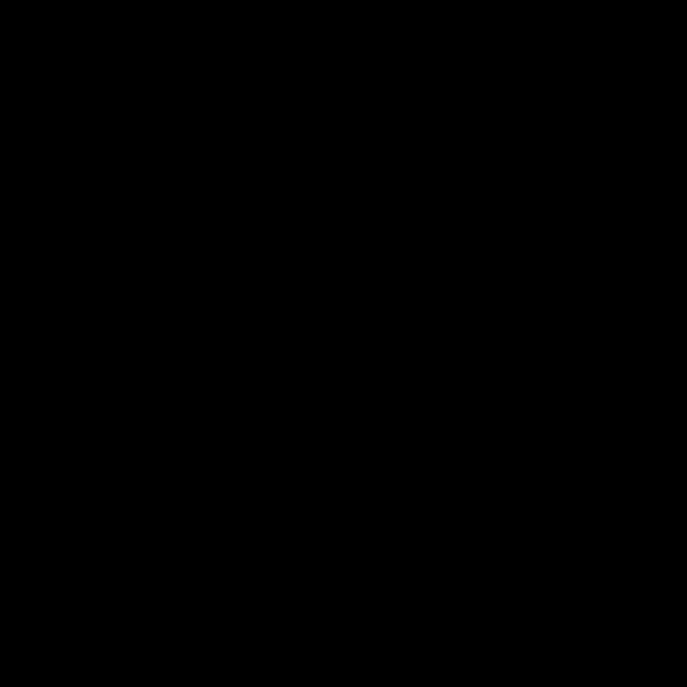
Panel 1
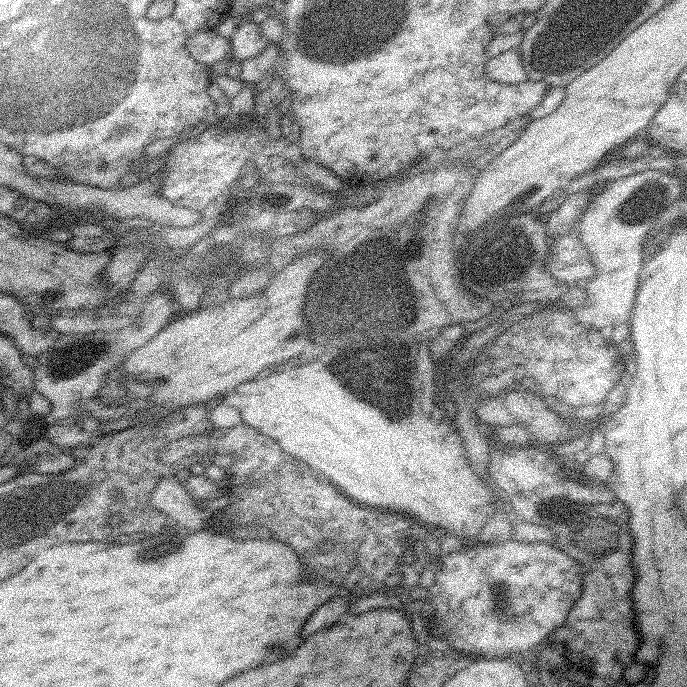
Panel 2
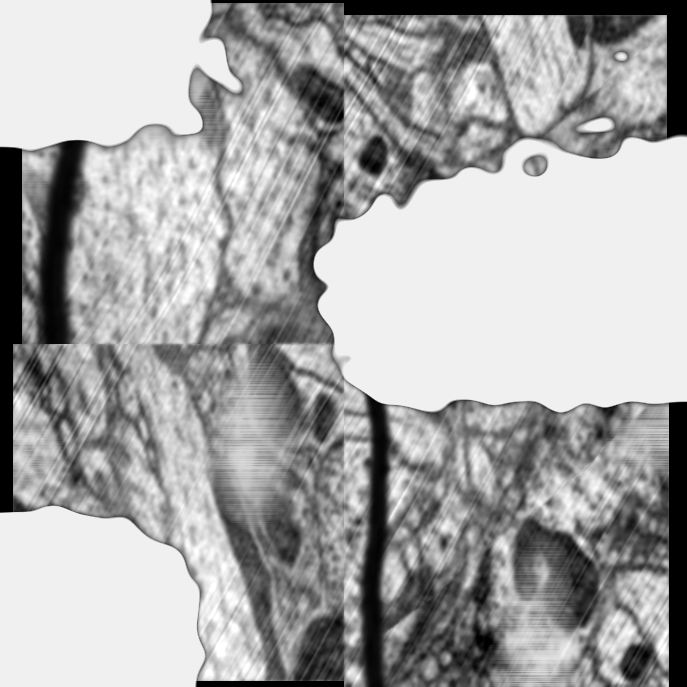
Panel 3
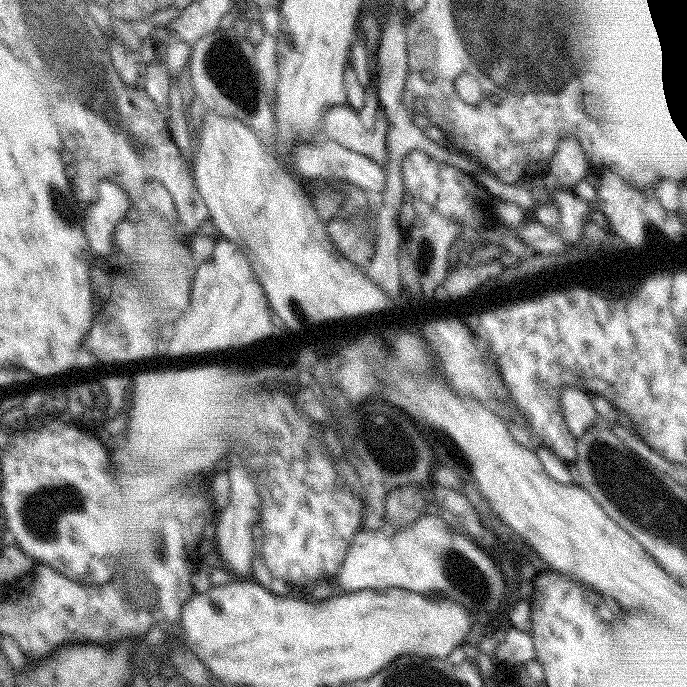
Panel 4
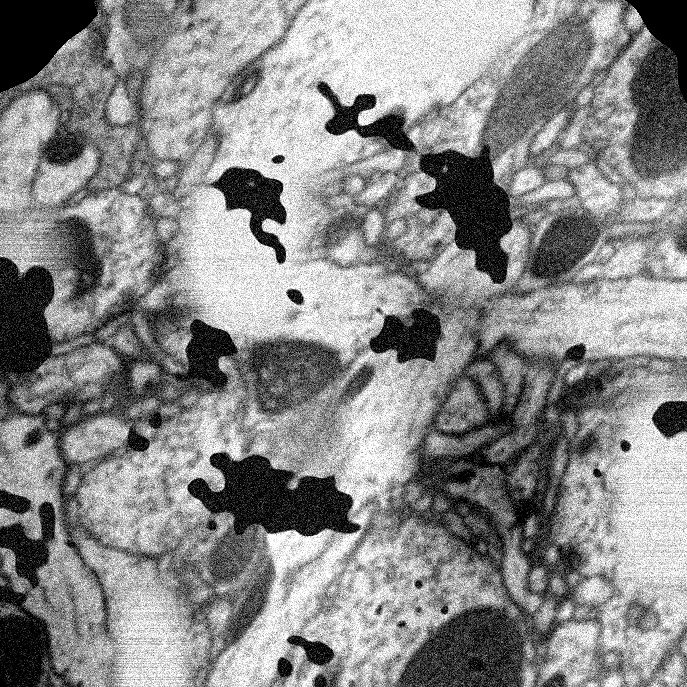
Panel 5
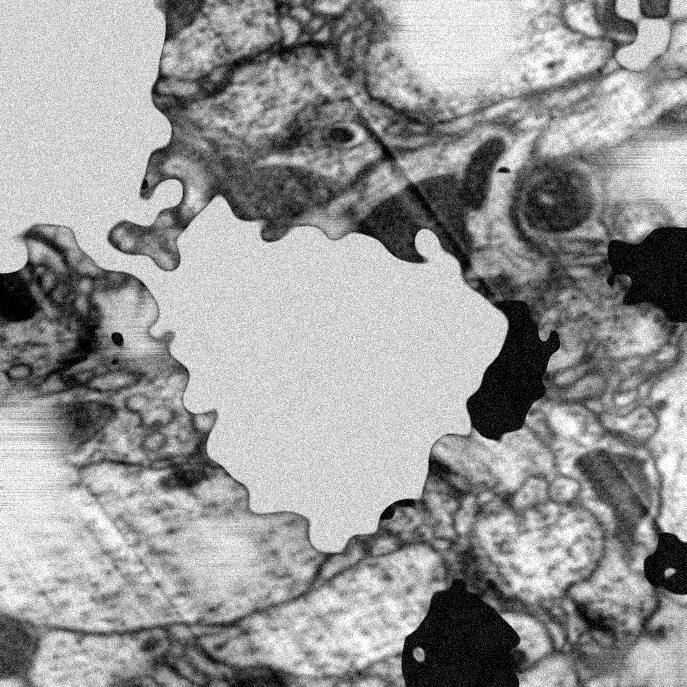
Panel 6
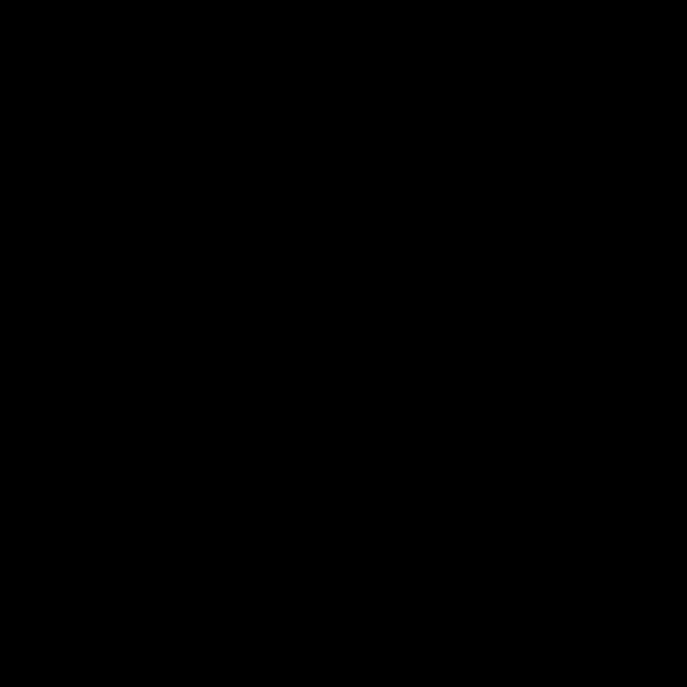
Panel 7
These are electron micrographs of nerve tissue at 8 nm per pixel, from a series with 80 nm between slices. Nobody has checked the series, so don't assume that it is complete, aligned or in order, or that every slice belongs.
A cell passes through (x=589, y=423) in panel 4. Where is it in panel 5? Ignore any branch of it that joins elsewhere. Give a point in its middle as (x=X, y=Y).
(x=308, y=686)

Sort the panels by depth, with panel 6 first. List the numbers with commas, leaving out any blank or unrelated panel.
6, 2, 4, 5, 3

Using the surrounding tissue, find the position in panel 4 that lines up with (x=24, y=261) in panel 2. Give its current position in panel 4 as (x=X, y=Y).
(x=320, y=9)

